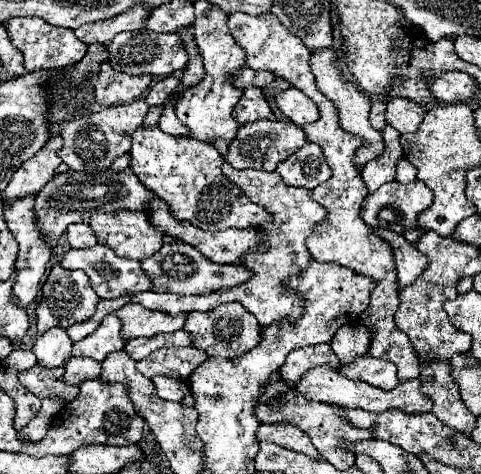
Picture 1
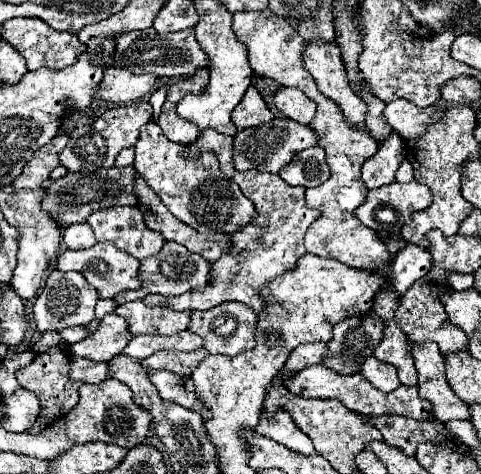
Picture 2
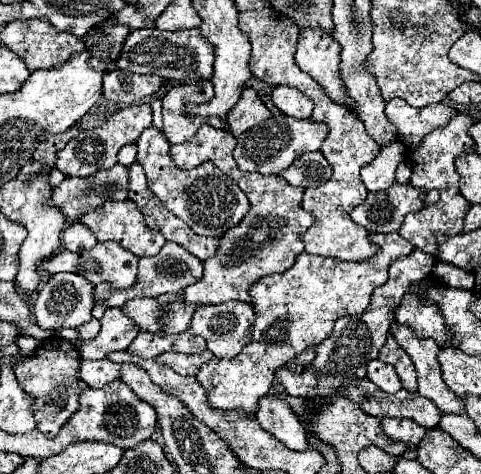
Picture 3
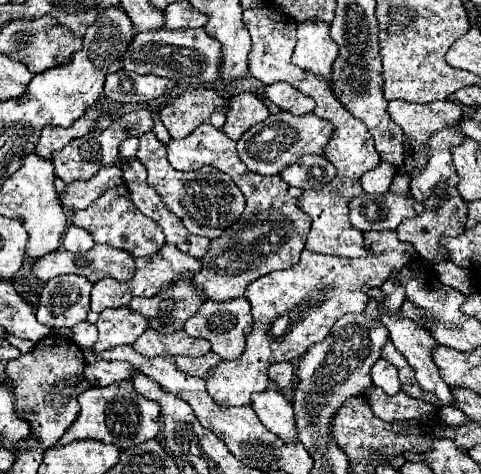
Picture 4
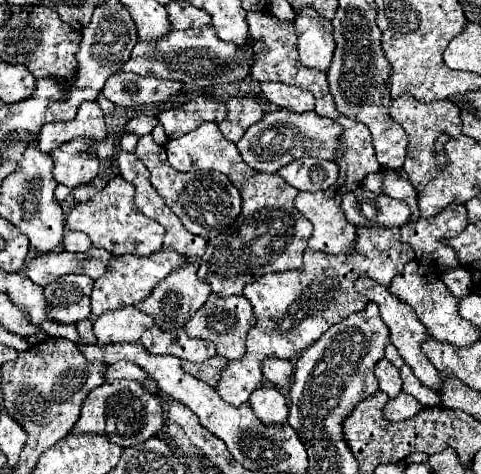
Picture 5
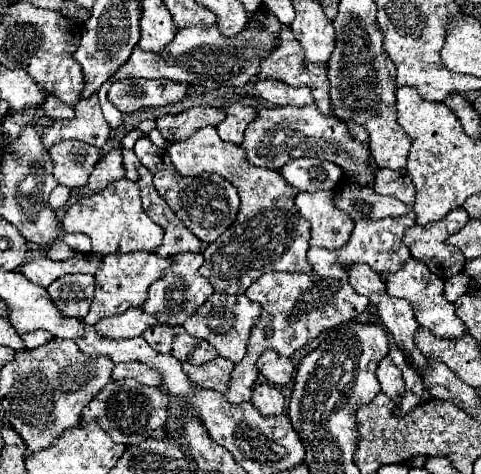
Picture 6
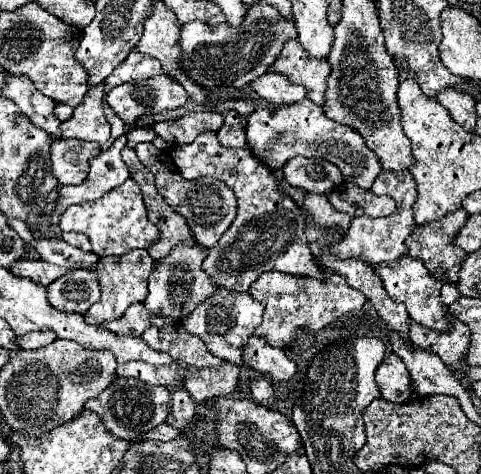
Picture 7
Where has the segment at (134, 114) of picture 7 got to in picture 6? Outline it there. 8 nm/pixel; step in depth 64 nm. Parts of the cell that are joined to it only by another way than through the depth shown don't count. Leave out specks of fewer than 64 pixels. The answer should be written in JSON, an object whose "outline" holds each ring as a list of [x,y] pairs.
{"outline":[[[156,78],[156,80],[120,80],[110,86],[108,100],[124,114],[132,114],[140,108],[160,108],[176,104],[186,96],[186,84]]]}

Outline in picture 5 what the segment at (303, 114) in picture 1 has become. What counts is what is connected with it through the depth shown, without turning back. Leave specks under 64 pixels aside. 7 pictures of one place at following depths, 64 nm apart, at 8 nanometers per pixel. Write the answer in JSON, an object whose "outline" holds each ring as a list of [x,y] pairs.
{"outline":[[[262,82],[260,92],[264,98],[280,108],[288,108],[294,112],[314,110],[314,96],[308,90],[300,90],[296,86],[286,86],[282,82]]]}

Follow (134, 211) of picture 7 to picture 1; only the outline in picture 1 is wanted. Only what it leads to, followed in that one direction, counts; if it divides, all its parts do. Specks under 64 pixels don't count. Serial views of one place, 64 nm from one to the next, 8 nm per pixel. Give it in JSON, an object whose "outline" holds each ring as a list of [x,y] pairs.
{"outline":[[[116,210],[110,214],[96,212],[90,228],[100,244],[108,244],[118,256],[144,260],[162,248],[162,232],[152,228],[146,212]]]}

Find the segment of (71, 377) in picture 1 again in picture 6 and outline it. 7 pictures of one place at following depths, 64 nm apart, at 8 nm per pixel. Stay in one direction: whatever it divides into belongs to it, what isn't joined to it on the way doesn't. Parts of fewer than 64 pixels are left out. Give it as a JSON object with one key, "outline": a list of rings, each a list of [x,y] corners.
{"outline":[[[140,362],[116,364],[116,368],[114,368],[114,372],[112,372],[112,378],[114,378],[114,380],[134,378],[134,380],[138,380],[140,384],[146,384],[146,386],[160,386],[160,384],[162,384],[160,372],[154,370],[154,368],[148,368],[146,364],[140,364]]]}

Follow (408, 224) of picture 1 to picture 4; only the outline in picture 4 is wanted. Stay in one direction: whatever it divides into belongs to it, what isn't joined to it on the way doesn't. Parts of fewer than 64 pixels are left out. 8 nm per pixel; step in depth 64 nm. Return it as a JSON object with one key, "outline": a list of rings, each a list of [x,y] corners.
{"outline":[[[386,192],[384,196],[360,194],[348,200],[348,216],[354,228],[366,230],[396,230],[402,220],[416,216],[412,198]]]}

